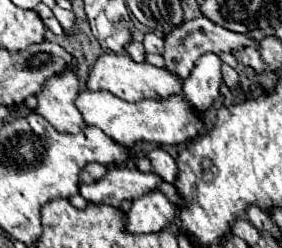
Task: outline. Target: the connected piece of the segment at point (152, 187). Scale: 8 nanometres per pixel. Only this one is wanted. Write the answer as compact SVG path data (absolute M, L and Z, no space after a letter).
M111 165L103 179L91 185L81 183L79 187L79 193L89 203L107 203L113 207L121 207L123 199L137 199L139 195L151 193L151 191L161 191L177 207L179 203L183 203L173 183L167 183L157 173L141 173L137 167Z

